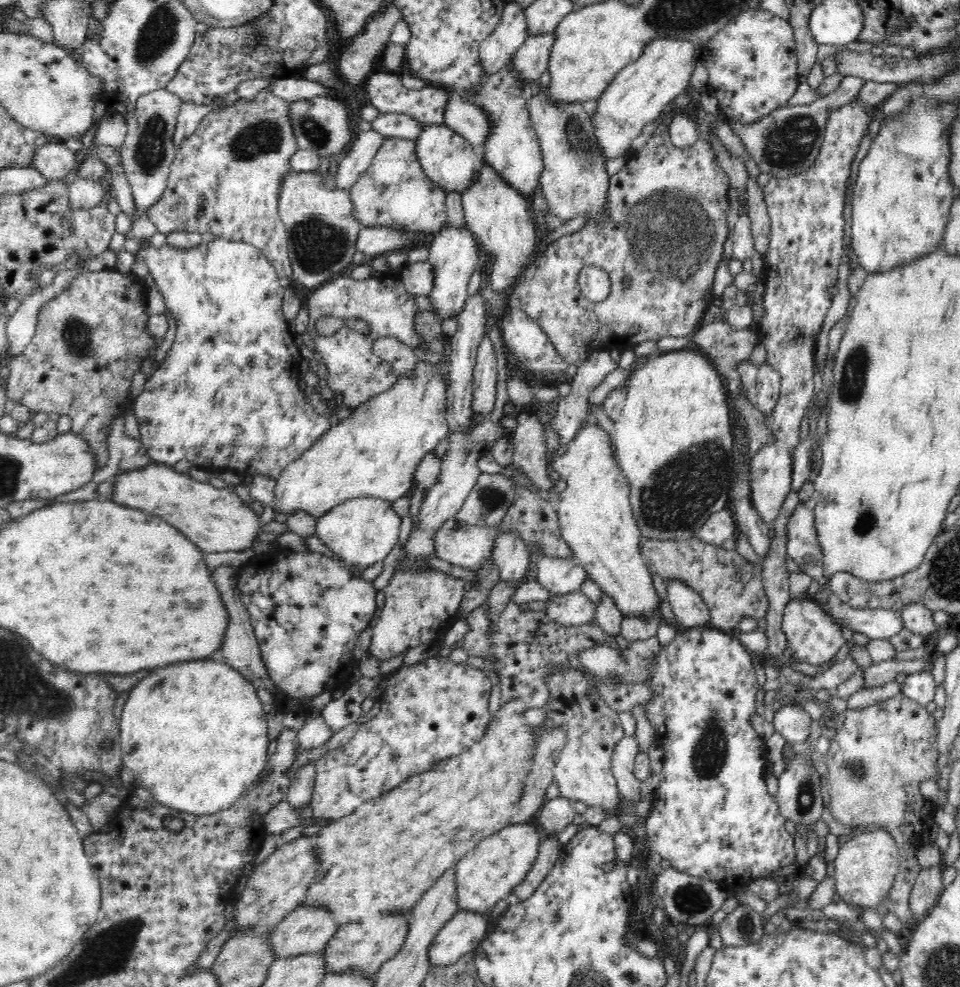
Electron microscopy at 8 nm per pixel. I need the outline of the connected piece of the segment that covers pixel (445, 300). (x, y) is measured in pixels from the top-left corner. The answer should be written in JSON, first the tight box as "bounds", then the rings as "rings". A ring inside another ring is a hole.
{"bounds":[429,225,483,320],"rings":[[[445,225],[440,229],[436,236],[432,236],[430,239],[429,257],[430,265],[432,265],[432,271],[434,271],[434,288],[432,288],[432,304],[434,304],[434,314],[440,316],[442,320],[450,318],[454,319],[456,314],[464,309],[464,302],[468,300],[468,281],[472,272],[476,270],[476,266],[479,263],[483,263],[483,259],[480,258],[482,251],[478,249],[478,241],[474,241],[474,235],[470,233],[470,229],[467,227],[456,228],[448,227]]]}

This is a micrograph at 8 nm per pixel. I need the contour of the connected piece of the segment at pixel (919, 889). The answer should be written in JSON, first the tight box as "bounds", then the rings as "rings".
{"bounds":[909,865,944,919],"rings":[[[942,865],[920,869],[916,882],[911,890],[909,907],[914,919],[924,917],[929,910],[936,906],[940,893],[944,890],[942,885]]]}

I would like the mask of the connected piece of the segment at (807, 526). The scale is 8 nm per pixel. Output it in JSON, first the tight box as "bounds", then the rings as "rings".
{"bounds":[787,502,824,580],"rings":[[[799,502],[787,522],[787,556],[800,567],[802,573],[813,580],[824,580],[822,550],[815,530],[815,515],[808,504]]]}

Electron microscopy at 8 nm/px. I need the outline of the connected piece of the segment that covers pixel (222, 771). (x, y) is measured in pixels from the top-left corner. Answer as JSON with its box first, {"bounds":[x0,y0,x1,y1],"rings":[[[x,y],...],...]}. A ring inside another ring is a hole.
{"bounds":[119,660,268,816],"rings":[[[206,660],[184,662],[184,664],[174,664],[168,668],[158,668],[144,680],[140,680],[136,686],[129,691],[128,702],[120,716],[119,732],[122,740],[122,762],[130,770],[134,770],[134,779],[137,785],[149,790],[151,796],[164,806],[180,812],[202,816],[202,814],[214,814],[219,810],[228,810],[246,792],[251,788],[254,782],[258,781],[262,769],[266,766],[268,758],[268,718],[262,707],[262,702],[256,694],[256,685],[251,683],[240,671],[232,668],[226,662],[216,663],[215,661]]]}

